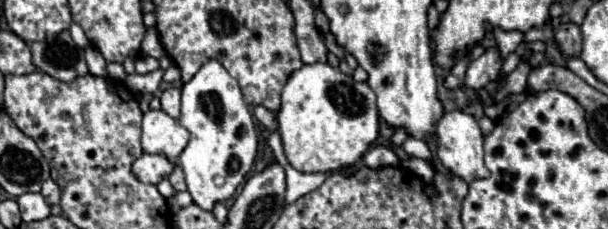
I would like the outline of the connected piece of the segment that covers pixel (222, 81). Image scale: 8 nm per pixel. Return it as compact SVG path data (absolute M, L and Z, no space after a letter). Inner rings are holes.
M212 59L206 65L202 65L202 69L194 75L194 79L184 83L184 87L182 87L182 113L180 113L178 121L180 121L180 125L184 125L190 131L190 141L188 141L186 149L182 151L182 155L178 157L180 167L186 175L188 193L192 195L192 199L198 207L202 207L204 211L214 211L216 203L224 203L234 197L236 189L242 185L242 181L246 179L246 173L254 165L258 135L254 129L252 111L246 105L246 101L242 99L242 91L238 87L238 81L234 77L230 77L228 71L218 61Z

